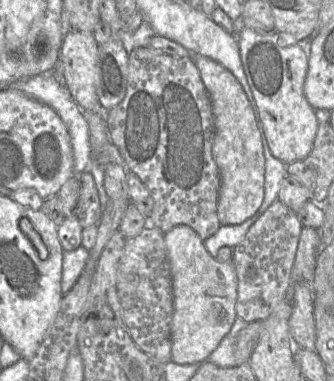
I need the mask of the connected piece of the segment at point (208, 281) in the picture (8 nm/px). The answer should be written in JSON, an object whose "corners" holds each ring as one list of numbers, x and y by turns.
{"corners":[[179,225,164,234,168,251,173,288,174,313,171,322,171,361,179,365,201,364,230,332,236,318,238,279,232,262,221,263,213,258,204,241,187,225]]}

